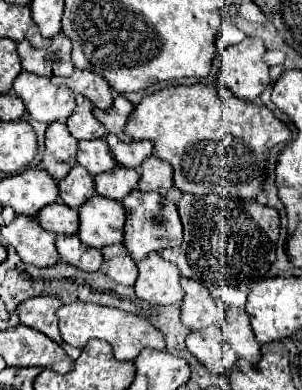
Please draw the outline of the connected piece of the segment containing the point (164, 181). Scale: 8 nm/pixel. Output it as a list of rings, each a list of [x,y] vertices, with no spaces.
[[[158,157],[144,159],[144,163],[140,165],[138,189],[140,191],[158,191],[160,195],[166,195],[170,187],[172,187],[172,165]]]

